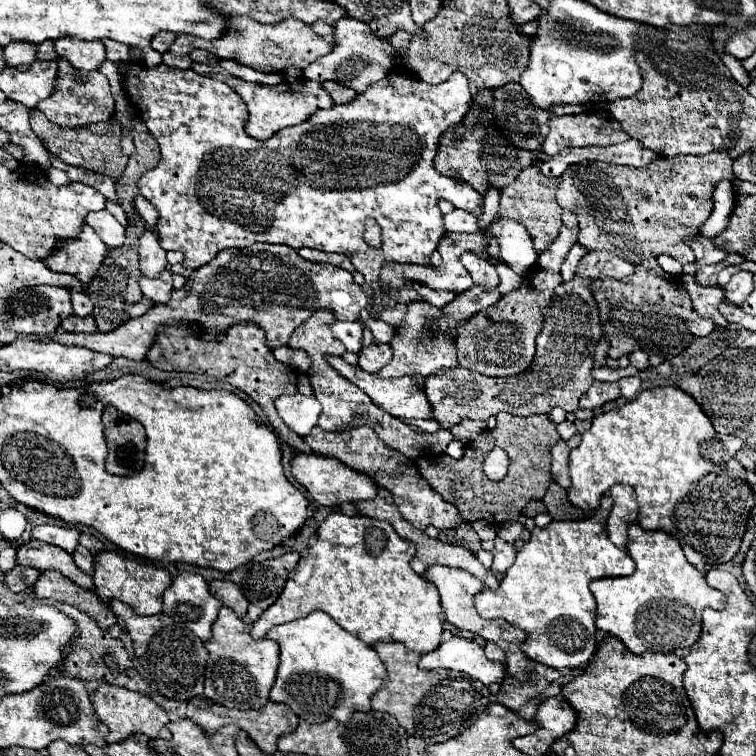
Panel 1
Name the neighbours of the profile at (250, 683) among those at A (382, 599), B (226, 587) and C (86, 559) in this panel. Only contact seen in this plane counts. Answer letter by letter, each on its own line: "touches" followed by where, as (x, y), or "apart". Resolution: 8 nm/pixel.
A: touches (251, 636)
B: touches (233, 611)
C: apart

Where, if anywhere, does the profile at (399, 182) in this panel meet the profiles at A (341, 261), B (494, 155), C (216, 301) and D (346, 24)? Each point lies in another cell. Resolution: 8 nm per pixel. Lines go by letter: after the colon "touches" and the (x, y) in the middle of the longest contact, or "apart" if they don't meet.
A: touches (331, 252)
B: touches (449, 176)
C: touches (244, 247)
D: touches (378, 80)

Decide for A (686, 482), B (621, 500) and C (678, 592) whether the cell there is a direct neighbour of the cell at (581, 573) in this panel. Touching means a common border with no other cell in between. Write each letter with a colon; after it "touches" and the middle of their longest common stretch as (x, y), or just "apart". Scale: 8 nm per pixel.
A: touches (599, 502)
B: touches (605, 525)
C: touches (609, 577)

